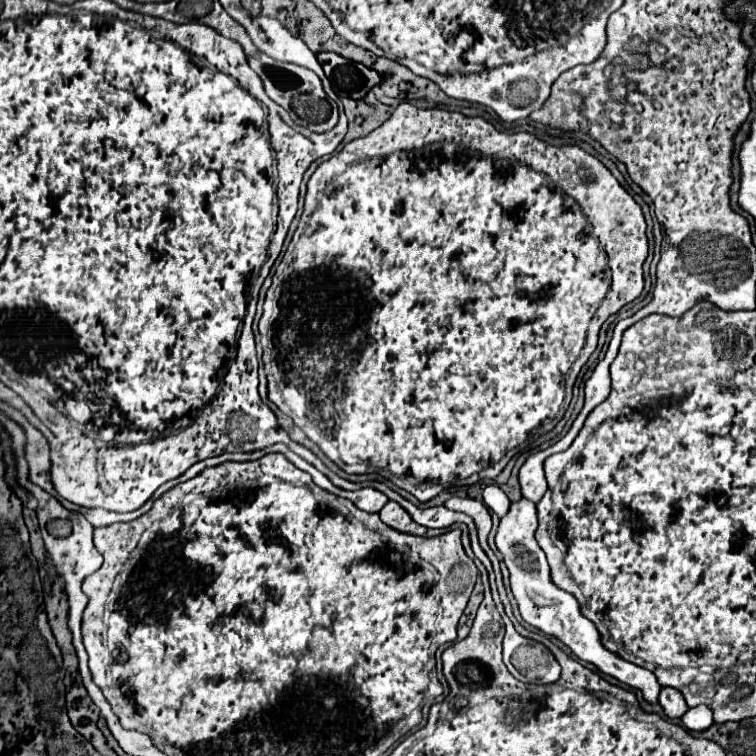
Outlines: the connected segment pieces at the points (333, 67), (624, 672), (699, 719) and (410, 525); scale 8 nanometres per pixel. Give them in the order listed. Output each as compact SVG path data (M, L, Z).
M317 53L317 59L327 75L327 79L331 81L333 91L339 97L351 97L351 99L361 99L365 97L373 87L377 87L377 83L381 83L381 77L361 65L361 63L353 63L337 53Z
M521 499L517 503L511 503L509 511L501 517L501 523L499 523L499 529L495 535L495 545L497 545L499 553L503 555L503 561L509 569L509 575L511 575L511 591L513 591L513 597L519 605L521 617L529 625L541 629L545 635L553 635L559 641L563 641L575 653L577 659L593 663L601 673L611 675L617 681L621 681L633 689L639 689L647 703L657 703L661 685L657 683L655 675L651 671L641 669L629 661L623 661L619 655L607 651L601 645L601 635L595 629L595 625L587 617L581 615L577 599L551 583L545 553L539 547L539 543L535 541L535 529L537 529L535 503L529 499Z
M705 705L693 707L681 717L681 721L689 731L705 731L713 725L713 711Z
M387 501L379 515L381 515L381 521L387 523L391 529L415 535L415 521L409 517L409 513L399 503Z

